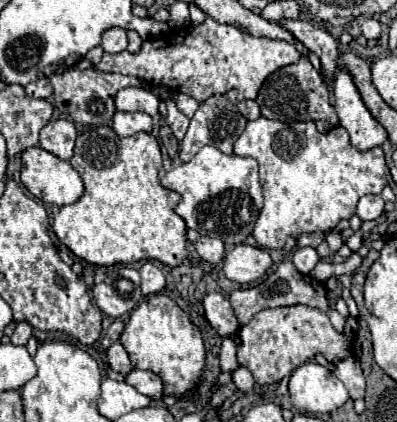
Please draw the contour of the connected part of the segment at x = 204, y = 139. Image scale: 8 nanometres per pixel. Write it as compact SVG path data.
M232 89L232 91L222 93L222 95L212 95L210 99L206 99L204 103L200 103L200 107L198 107L196 115L190 119L190 127L188 127L188 131L186 131L186 135L184 135L182 143L180 143L180 159L184 163L188 163L206 145L214 145L214 147L218 147L226 155L232 153L234 141L240 137L240 133L246 127L246 119L238 111L236 93L238 91Z

